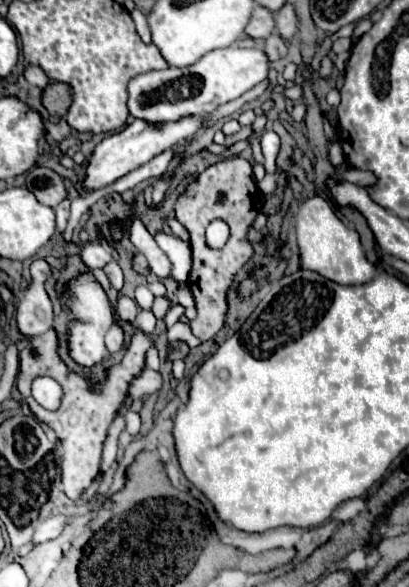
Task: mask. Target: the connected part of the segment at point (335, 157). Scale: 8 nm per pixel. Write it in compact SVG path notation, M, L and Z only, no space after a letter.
M339 141L329 144L329 160L335 166L339 166L345 162L346 158Z

